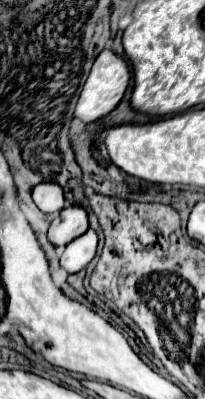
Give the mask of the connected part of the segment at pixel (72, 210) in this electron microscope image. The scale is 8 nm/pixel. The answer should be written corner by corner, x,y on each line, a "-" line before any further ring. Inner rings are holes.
66,206
58,220
54,220
50,224
48,230
48,242
54,244
56,248
66,246
68,242
72,242
74,238
82,236
88,230
88,218
86,218
86,210
80,206

